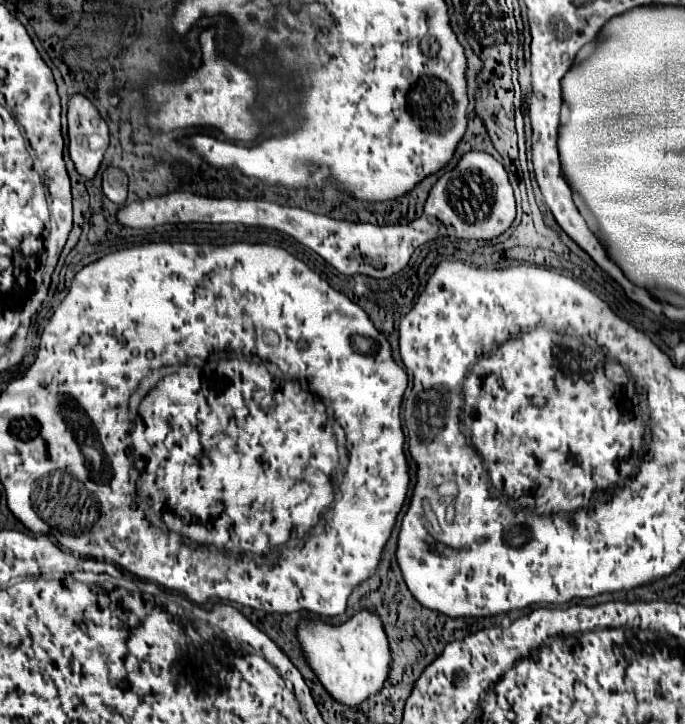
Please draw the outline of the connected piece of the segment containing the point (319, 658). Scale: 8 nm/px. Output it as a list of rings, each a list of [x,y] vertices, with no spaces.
[[[362,609],[360,613],[352,615],[348,621],[340,625],[314,619],[308,613],[304,613],[296,627],[296,637],[300,641],[306,663],[316,673],[326,693],[340,705],[360,707],[372,695],[378,695],[390,677],[390,639],[380,615],[376,615],[374,611]]]

